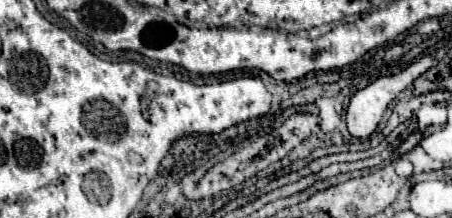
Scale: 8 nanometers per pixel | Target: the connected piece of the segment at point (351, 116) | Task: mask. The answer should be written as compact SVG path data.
M425 55L419 61L411 63L405 71L391 77L379 77L377 81L369 83L365 89L357 91L349 99L349 107L347 107L349 133L353 137L367 139L377 129L387 105L401 93L401 89L409 87L429 67L431 67L431 57Z

